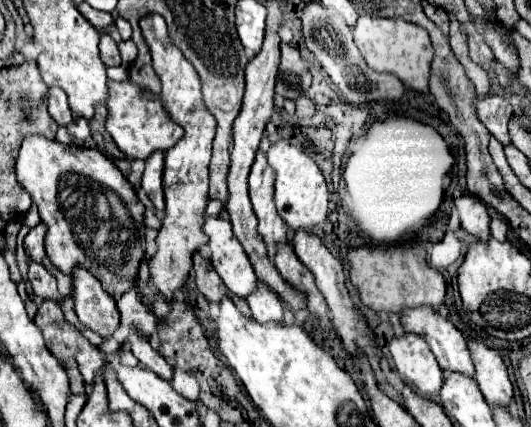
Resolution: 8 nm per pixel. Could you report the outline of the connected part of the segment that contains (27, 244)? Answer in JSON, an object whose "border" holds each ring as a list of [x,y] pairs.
{"border":[[[40,222],[36,228],[32,228],[24,240],[24,248],[26,254],[34,260],[34,262],[42,262],[42,258],[46,256],[44,252],[44,234],[46,234],[46,226]]]}

